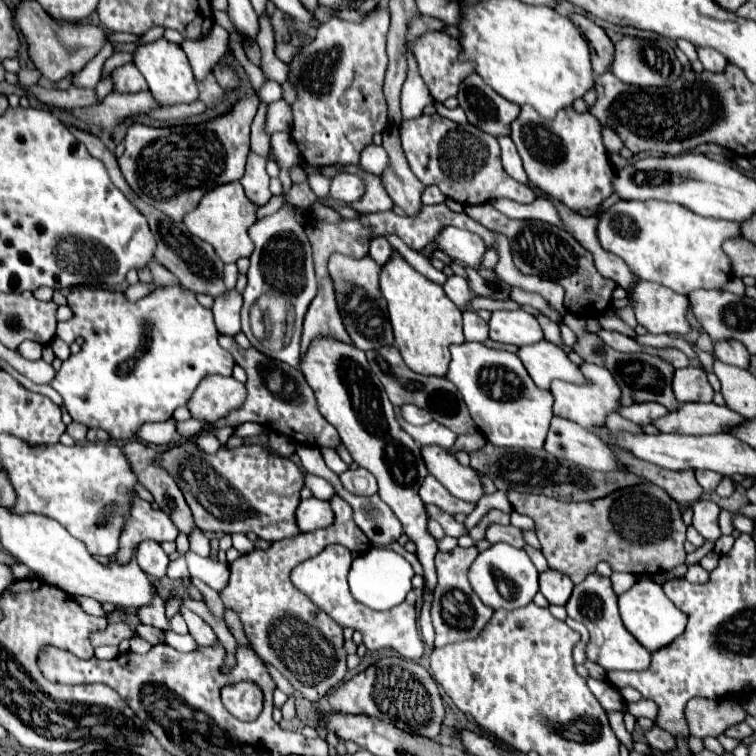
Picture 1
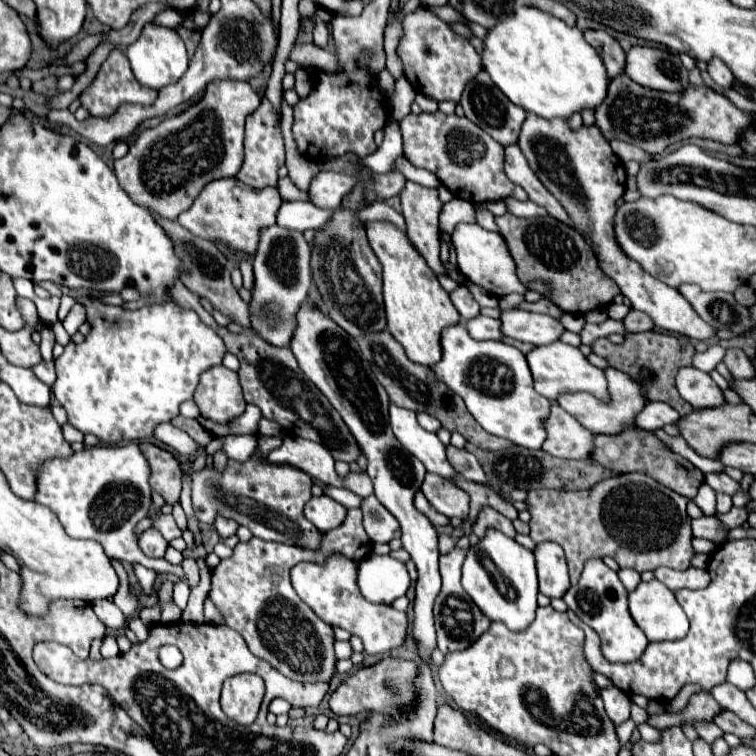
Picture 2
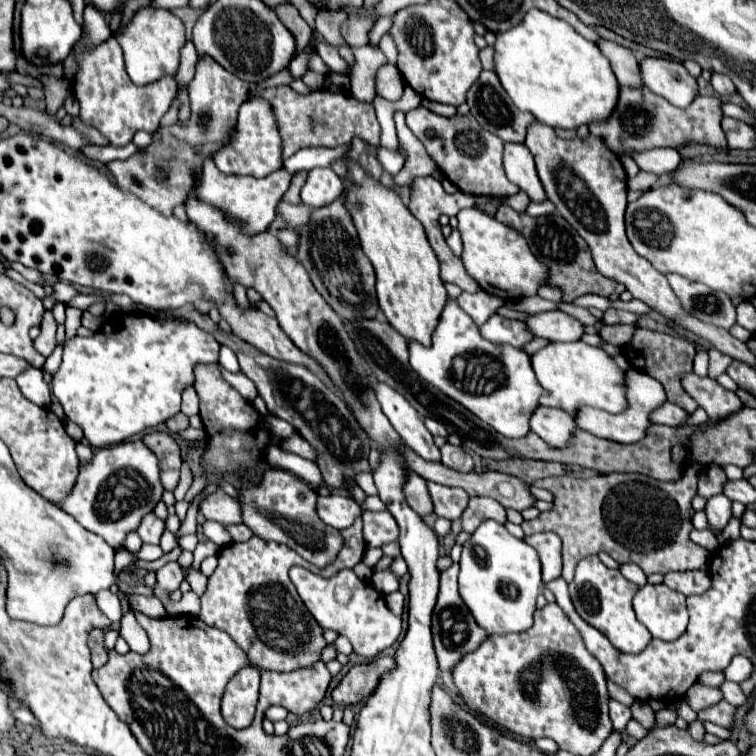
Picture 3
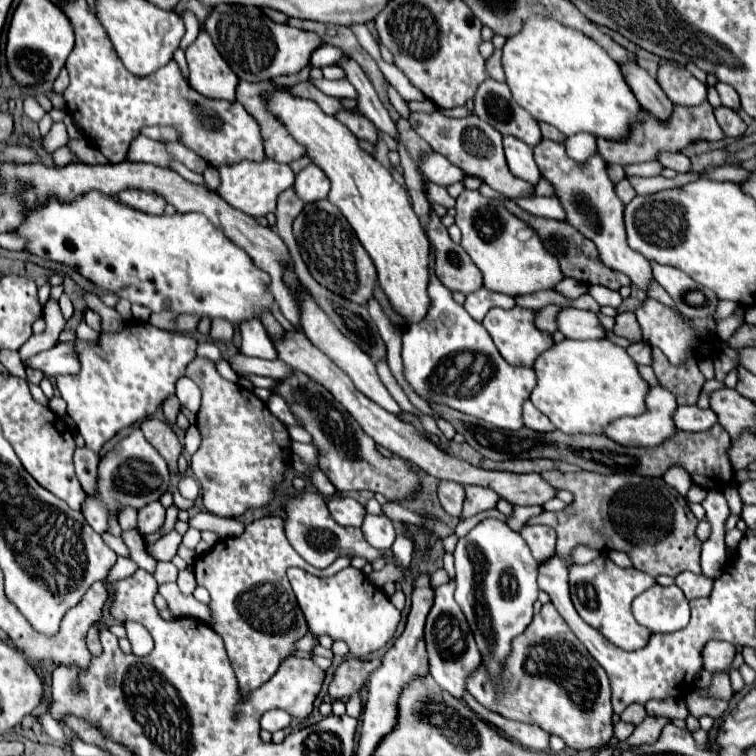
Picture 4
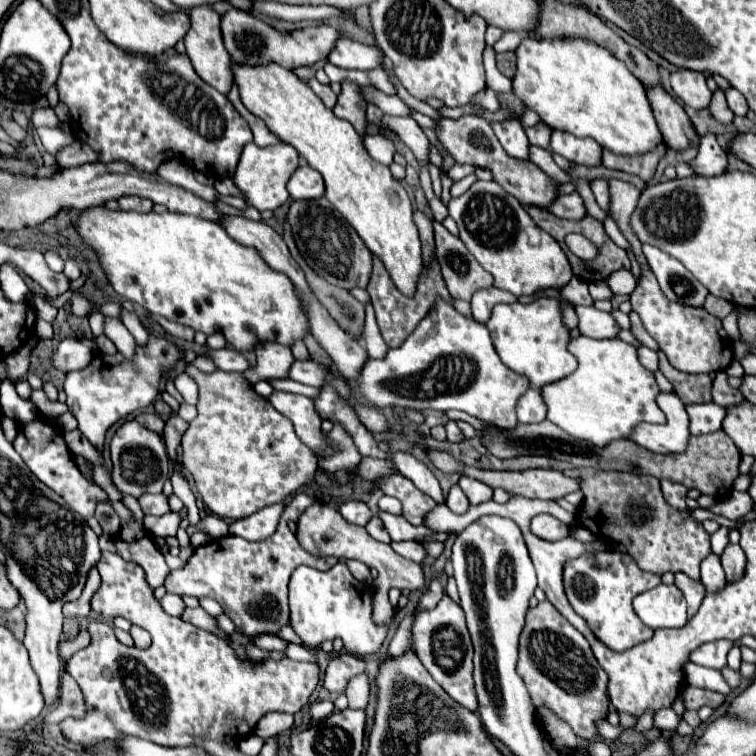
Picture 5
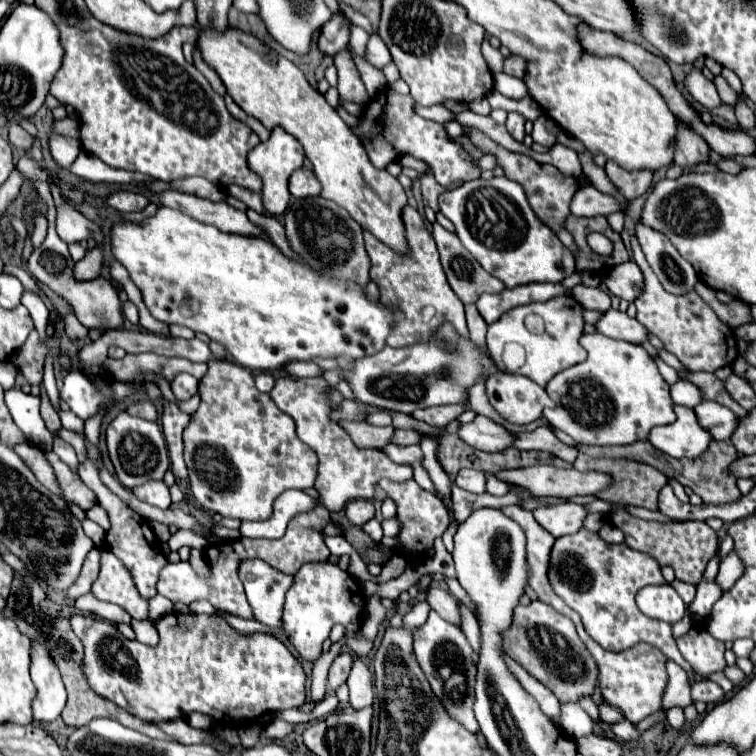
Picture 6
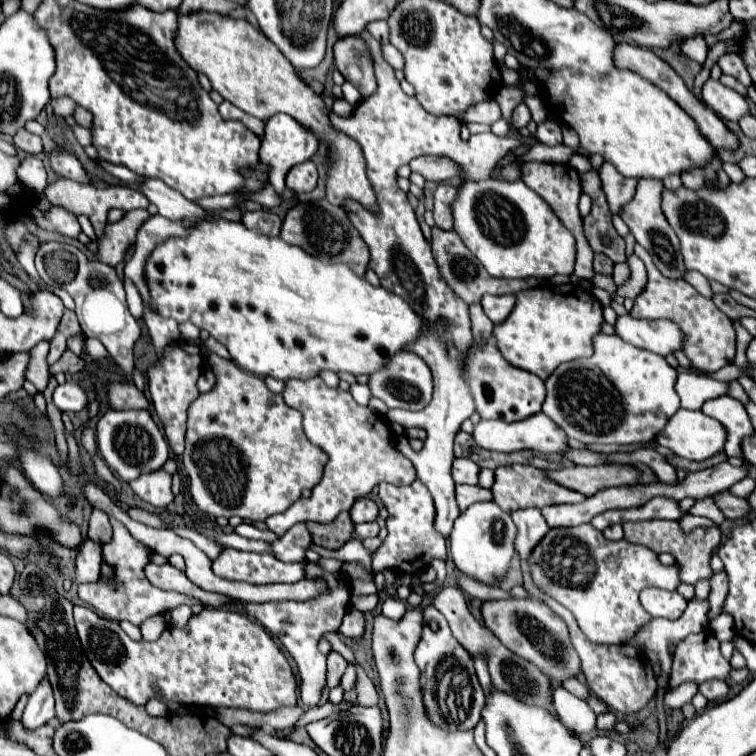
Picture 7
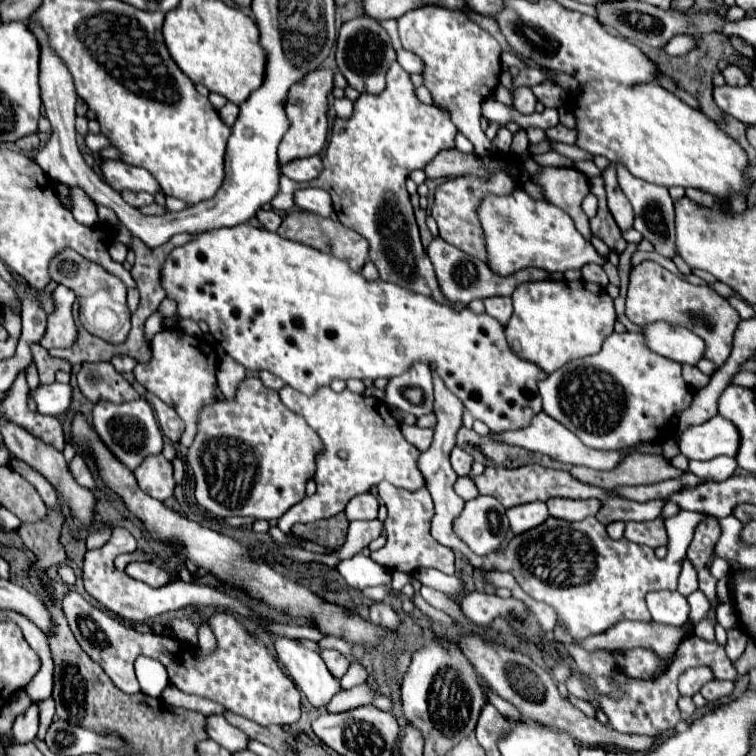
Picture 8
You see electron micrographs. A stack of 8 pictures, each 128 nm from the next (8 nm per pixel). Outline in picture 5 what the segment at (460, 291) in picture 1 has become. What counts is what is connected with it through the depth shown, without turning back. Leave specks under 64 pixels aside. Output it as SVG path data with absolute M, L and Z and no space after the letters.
M484 288L484 290L478 290L478 292L472 296L472 300L470 300L474 320L486 324L486 322L490 320L490 316L492 316L492 308L494 308L496 304L500 304L500 302L512 304L512 302L516 302L516 300L518 300L516 296L512 296L512 294L508 294L508 292L500 290L500 288Z

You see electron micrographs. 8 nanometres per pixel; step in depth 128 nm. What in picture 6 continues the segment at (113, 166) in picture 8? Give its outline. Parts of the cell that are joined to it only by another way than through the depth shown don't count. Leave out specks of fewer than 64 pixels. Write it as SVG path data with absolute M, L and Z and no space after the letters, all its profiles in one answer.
M166 190L160 192L160 206L168 206L174 210L180 210L182 214L188 214L204 224L212 224L216 228L220 228L222 232L232 232L232 234L244 234L244 236L260 236L266 238L262 234L262 230L258 230L246 216L246 212L232 208L226 202L212 202L200 196L192 196L192 194L184 194L184 192L174 192L174 190Z

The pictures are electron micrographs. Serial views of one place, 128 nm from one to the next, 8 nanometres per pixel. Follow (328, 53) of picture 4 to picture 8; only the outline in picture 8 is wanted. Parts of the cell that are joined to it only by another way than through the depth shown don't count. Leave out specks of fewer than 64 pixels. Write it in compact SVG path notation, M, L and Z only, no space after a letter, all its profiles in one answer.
M398 50L398 62L400 62L400 66L406 70L406 72L410 72L410 74L422 74L422 62L420 62L420 58L416 58L412 52L408 52L408 50Z

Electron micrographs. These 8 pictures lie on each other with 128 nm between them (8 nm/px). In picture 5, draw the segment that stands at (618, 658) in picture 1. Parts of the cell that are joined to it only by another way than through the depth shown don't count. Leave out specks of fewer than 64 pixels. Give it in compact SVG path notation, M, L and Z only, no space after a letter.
M618 550L586 552L578 558L566 560L564 564L564 590L570 606L588 622L594 636L616 652L628 650L652 638L654 630L644 626L642 620L634 614L632 600L640 592L658 584L660 576L640 570L630 554L622 554Z

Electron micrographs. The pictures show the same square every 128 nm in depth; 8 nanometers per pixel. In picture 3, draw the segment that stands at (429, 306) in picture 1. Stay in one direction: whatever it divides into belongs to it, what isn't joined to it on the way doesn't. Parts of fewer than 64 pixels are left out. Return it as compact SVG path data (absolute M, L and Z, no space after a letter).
M348 160L346 168L350 186L346 188L348 192L344 190L344 206L354 220L360 246L376 270L380 310L396 332L428 346L448 294L438 276L438 258L428 244L424 226L392 188L386 188L378 178L370 176L358 162Z

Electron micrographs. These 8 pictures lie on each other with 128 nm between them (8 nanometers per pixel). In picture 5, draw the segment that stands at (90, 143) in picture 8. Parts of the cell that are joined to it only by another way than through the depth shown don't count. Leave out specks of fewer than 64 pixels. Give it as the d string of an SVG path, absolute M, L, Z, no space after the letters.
M42 108L42 110L36 110L34 114L32 114L32 124L36 126L36 128L40 128L40 126L48 126L48 128L60 128L60 120L58 120L58 116L54 114L54 110L52 108Z

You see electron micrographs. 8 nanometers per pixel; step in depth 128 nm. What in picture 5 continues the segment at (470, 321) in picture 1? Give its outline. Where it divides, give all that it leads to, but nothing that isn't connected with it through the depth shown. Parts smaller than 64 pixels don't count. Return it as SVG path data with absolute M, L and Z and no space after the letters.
M538 298L530 304L498 304L488 320L488 332L500 360L516 374L526 376L532 388L542 388L574 372L578 360L568 350L570 330L564 324L560 302L554 298Z

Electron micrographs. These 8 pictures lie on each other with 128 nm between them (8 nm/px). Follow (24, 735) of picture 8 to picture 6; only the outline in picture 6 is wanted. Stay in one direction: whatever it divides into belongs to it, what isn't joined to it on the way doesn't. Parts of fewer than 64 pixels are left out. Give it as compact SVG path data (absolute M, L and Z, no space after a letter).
M32 640L32 646L30 674L38 690L32 700L32 716L38 724L52 722L60 716L66 704L66 690L60 680L60 672L56 672L56 664L52 664L52 658L44 652L44 646L36 644L36 640Z

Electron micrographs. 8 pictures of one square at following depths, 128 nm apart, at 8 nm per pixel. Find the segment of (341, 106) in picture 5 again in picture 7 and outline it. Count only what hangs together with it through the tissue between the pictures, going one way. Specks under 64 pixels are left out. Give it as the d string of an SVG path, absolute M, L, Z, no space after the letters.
M356 34L340 38L334 44L334 62L346 82L354 84L364 98L376 92L378 84L374 76L374 60L362 36Z

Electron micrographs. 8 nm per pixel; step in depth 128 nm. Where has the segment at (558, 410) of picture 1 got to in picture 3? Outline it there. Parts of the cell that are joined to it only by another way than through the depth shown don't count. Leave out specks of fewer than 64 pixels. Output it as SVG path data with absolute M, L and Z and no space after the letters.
M628 370L626 376L628 376L628 410L624 410L620 414L608 414L608 412L600 412L596 408L586 408L576 418L578 428L588 430L594 436L620 442L620 444L634 444L634 442L638 442L638 440L642 440L646 436L648 428L652 426L650 414L656 408L660 408L660 404L666 402L666 392L664 392L664 386L660 386L658 380L654 380L652 376L648 376L644 372Z

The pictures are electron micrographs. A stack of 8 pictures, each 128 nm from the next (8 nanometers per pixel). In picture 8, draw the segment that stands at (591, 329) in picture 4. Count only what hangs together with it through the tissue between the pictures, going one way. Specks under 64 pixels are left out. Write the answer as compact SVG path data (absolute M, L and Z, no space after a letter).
M656 322L644 326L644 338L654 352L680 364L696 366L704 358L704 340L700 340L700 336L696 336L694 332L688 332L688 328L676 328L672 324Z

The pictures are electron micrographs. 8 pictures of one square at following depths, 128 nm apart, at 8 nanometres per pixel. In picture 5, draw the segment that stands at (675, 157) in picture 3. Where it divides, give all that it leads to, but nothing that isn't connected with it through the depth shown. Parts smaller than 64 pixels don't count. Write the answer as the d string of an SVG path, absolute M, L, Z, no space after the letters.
M706 132L700 140L698 156L692 160L692 166L696 174L702 176L714 176L714 174L724 174L728 168L728 156L720 148L717 136L712 132Z

